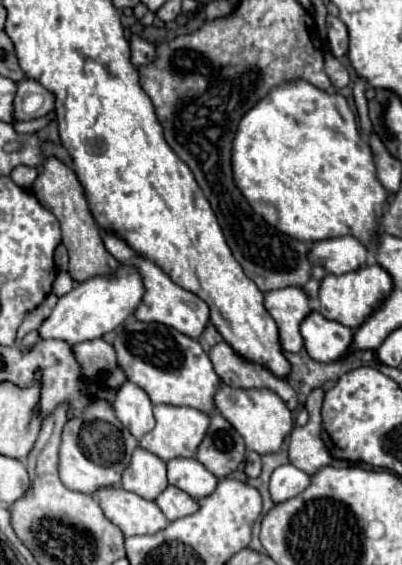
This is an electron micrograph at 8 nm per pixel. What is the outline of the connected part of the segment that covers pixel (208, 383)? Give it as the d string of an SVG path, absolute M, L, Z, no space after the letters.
M127 321L123 329L117 331L113 341L117 353L117 365L123 369L127 379L139 385L151 399L153 405L167 403L179 407L195 407L211 413L215 403L213 395L221 385L221 379L213 371L209 355L203 351L199 341L179 333L161 323Z

